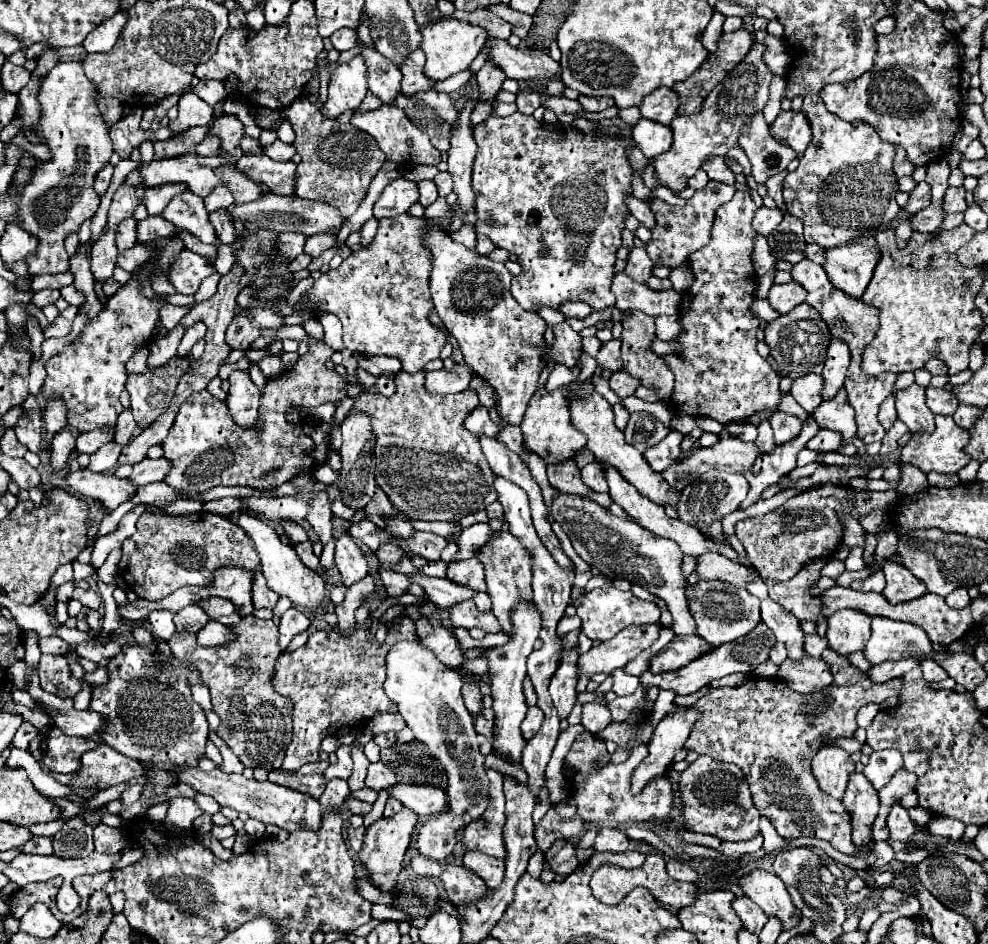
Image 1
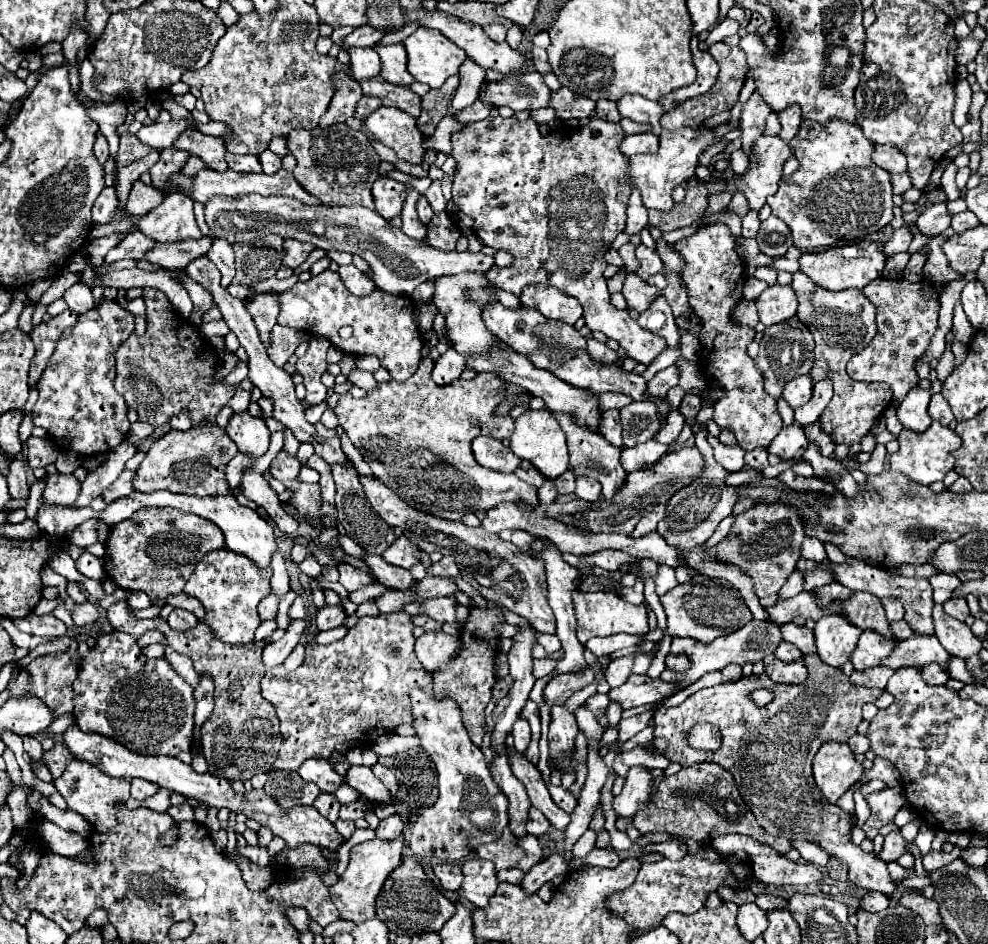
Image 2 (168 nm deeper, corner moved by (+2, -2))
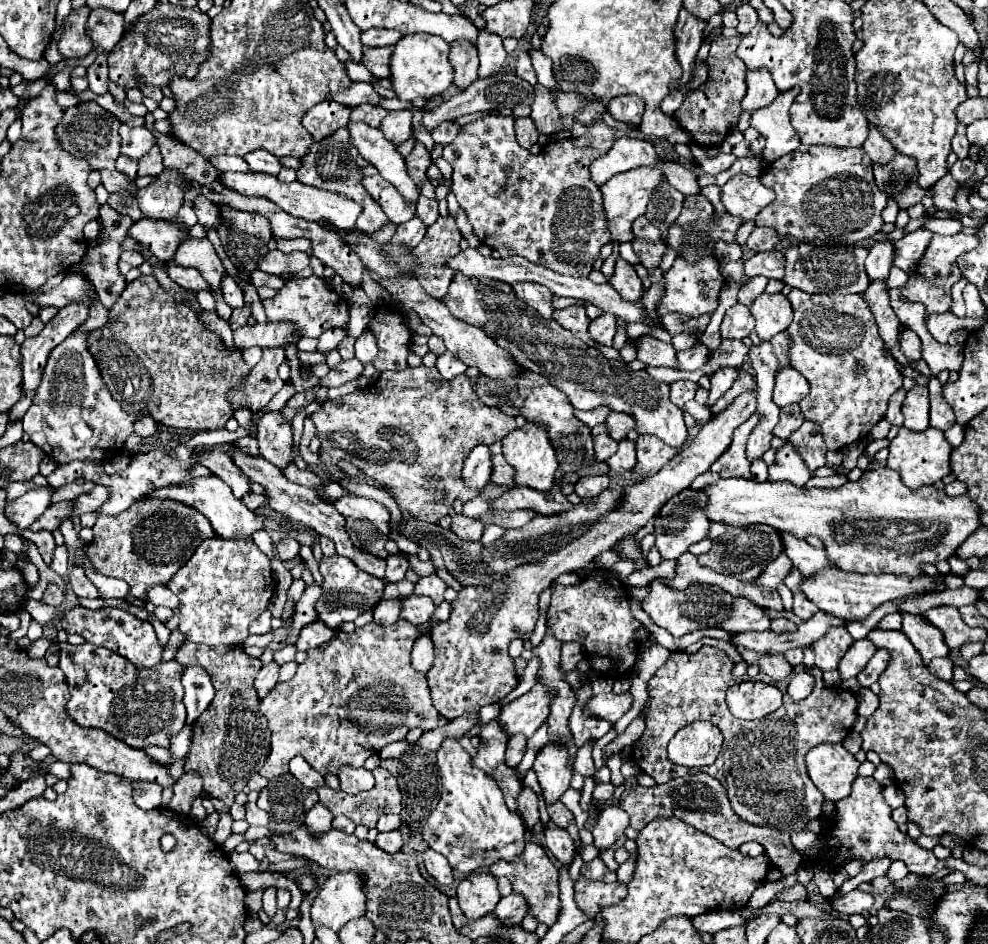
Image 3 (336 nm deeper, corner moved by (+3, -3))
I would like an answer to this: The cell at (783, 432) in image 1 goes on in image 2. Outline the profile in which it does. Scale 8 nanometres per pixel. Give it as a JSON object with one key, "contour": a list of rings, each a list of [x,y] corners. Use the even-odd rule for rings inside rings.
{"contour":[[[789,425],[779,431],[779,435],[773,439],[767,451],[771,455],[777,455],[781,461],[791,461],[791,459],[797,461],[803,457],[805,449],[807,449],[807,441],[803,429],[797,429],[797,425]]]}

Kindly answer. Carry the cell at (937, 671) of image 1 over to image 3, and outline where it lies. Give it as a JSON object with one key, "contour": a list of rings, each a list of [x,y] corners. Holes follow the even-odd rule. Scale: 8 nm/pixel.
{"contour":[[[934,658],[930,664],[928,664],[928,670],[940,678],[940,680],[952,680],[952,660],[950,658]]]}

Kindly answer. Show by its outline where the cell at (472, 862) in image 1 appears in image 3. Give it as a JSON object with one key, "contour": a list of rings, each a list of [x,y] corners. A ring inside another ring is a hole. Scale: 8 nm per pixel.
{"contour":[[[488,872],[468,874],[456,888],[458,904],[470,920],[478,920],[496,908],[500,892],[496,888],[496,878]]]}

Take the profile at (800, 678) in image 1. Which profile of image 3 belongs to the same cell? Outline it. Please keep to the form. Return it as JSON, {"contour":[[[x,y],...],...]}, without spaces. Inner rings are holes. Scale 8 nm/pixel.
{"contour":[[[740,650],[738,652],[744,656],[746,664],[758,664],[760,672],[768,674],[772,680],[784,680],[792,674],[792,666],[782,654],[756,654],[750,650]]]}

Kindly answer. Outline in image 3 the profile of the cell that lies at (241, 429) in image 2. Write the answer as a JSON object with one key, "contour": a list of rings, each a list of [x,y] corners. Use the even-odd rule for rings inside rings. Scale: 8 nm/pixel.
{"contour":[[[232,444],[232,452],[234,452],[234,462],[236,462],[236,466],[238,466],[252,482],[258,482],[258,484],[262,484],[262,486],[266,488],[266,494],[268,494],[268,498],[270,498],[270,506],[272,506],[276,512],[288,516],[290,520],[298,520],[298,522],[306,524],[308,528],[312,528],[314,532],[318,532],[318,534],[322,534],[322,536],[332,538],[334,544],[336,544],[336,552],[338,552],[340,556],[350,558],[360,570],[364,570],[364,572],[368,572],[368,574],[372,574],[372,576],[376,576],[376,578],[384,578],[384,570],[386,570],[384,558],[376,558],[374,554],[364,554],[362,550],[358,550],[358,548],[352,544],[352,540],[348,538],[348,534],[346,534],[346,530],[344,530],[344,518],[342,518],[342,514],[334,508],[334,504],[322,500],[314,490],[304,488],[304,486],[298,486],[298,484],[286,480],[286,478],[282,476],[282,472],[280,472],[276,466],[272,466],[266,458],[260,458],[260,454],[258,454],[258,456],[244,454],[236,444]]]}

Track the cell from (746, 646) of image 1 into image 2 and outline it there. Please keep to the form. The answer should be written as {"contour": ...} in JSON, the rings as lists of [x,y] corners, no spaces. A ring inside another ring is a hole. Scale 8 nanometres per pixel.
{"contour":[[[631,675],[621,687],[611,689],[607,695],[613,703],[621,705],[623,709],[631,709],[631,707],[655,703],[673,691],[675,691],[675,685],[663,683],[661,679],[651,681],[647,675]]]}

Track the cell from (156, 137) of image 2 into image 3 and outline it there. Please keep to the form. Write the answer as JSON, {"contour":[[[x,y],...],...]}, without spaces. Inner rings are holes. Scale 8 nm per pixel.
{"contour":[[[128,124],[120,126],[120,138],[122,138],[122,154],[136,160],[148,154],[148,150],[156,144],[156,138],[148,128],[132,128]]]}

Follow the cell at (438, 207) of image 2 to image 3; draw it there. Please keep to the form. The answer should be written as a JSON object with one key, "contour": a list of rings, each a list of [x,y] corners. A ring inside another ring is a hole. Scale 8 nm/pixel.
{"contour":[[[420,196],[418,202],[416,202],[416,214],[424,220],[426,226],[434,224],[436,218],[440,216],[438,214],[438,202],[434,198],[426,198],[426,196]]]}

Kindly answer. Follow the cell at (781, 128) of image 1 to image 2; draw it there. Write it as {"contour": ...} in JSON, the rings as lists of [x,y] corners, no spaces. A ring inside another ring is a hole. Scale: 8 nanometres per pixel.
{"contour":[[[777,135],[773,137],[759,137],[753,147],[751,147],[751,153],[753,153],[753,161],[749,163],[749,169],[739,177],[739,179],[729,179],[727,183],[707,183],[707,189],[711,193],[721,193],[721,191],[727,191],[731,195],[735,195],[737,191],[745,195],[747,203],[749,203],[749,209],[753,211],[759,211],[763,205],[765,205],[765,199],[769,195],[775,195],[777,189],[779,189],[779,181],[783,177],[781,169],[783,169],[783,163],[791,157],[789,153],[789,143],[785,143],[783,139],[779,139]]]}

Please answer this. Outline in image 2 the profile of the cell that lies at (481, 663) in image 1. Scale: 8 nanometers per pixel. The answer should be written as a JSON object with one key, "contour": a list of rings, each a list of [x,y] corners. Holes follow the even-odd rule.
{"contour":[[[507,675],[504,678],[498,679],[492,691],[492,700],[498,701],[499,699],[505,697],[512,687],[513,681],[515,681],[515,679],[513,679],[511,675]]]}

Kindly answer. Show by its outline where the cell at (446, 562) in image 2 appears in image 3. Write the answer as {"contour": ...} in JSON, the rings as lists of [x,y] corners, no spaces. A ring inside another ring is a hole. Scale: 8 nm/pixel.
{"contour":[[[434,572],[430,576],[424,576],[416,582],[416,588],[414,588],[414,594],[422,594],[422,596],[430,596],[436,606],[444,600],[444,592],[448,590],[448,584]]]}

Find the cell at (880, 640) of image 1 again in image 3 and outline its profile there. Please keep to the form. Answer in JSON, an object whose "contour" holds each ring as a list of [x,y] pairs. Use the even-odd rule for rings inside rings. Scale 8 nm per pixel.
{"contour":[[[868,638],[856,640],[850,650],[844,654],[844,658],[840,660],[838,672],[842,676],[842,680],[854,678],[856,674],[860,674],[860,670],[864,670],[864,666],[868,664],[868,660],[872,658],[872,654],[876,654],[876,646],[872,646],[872,642],[868,642]]]}

